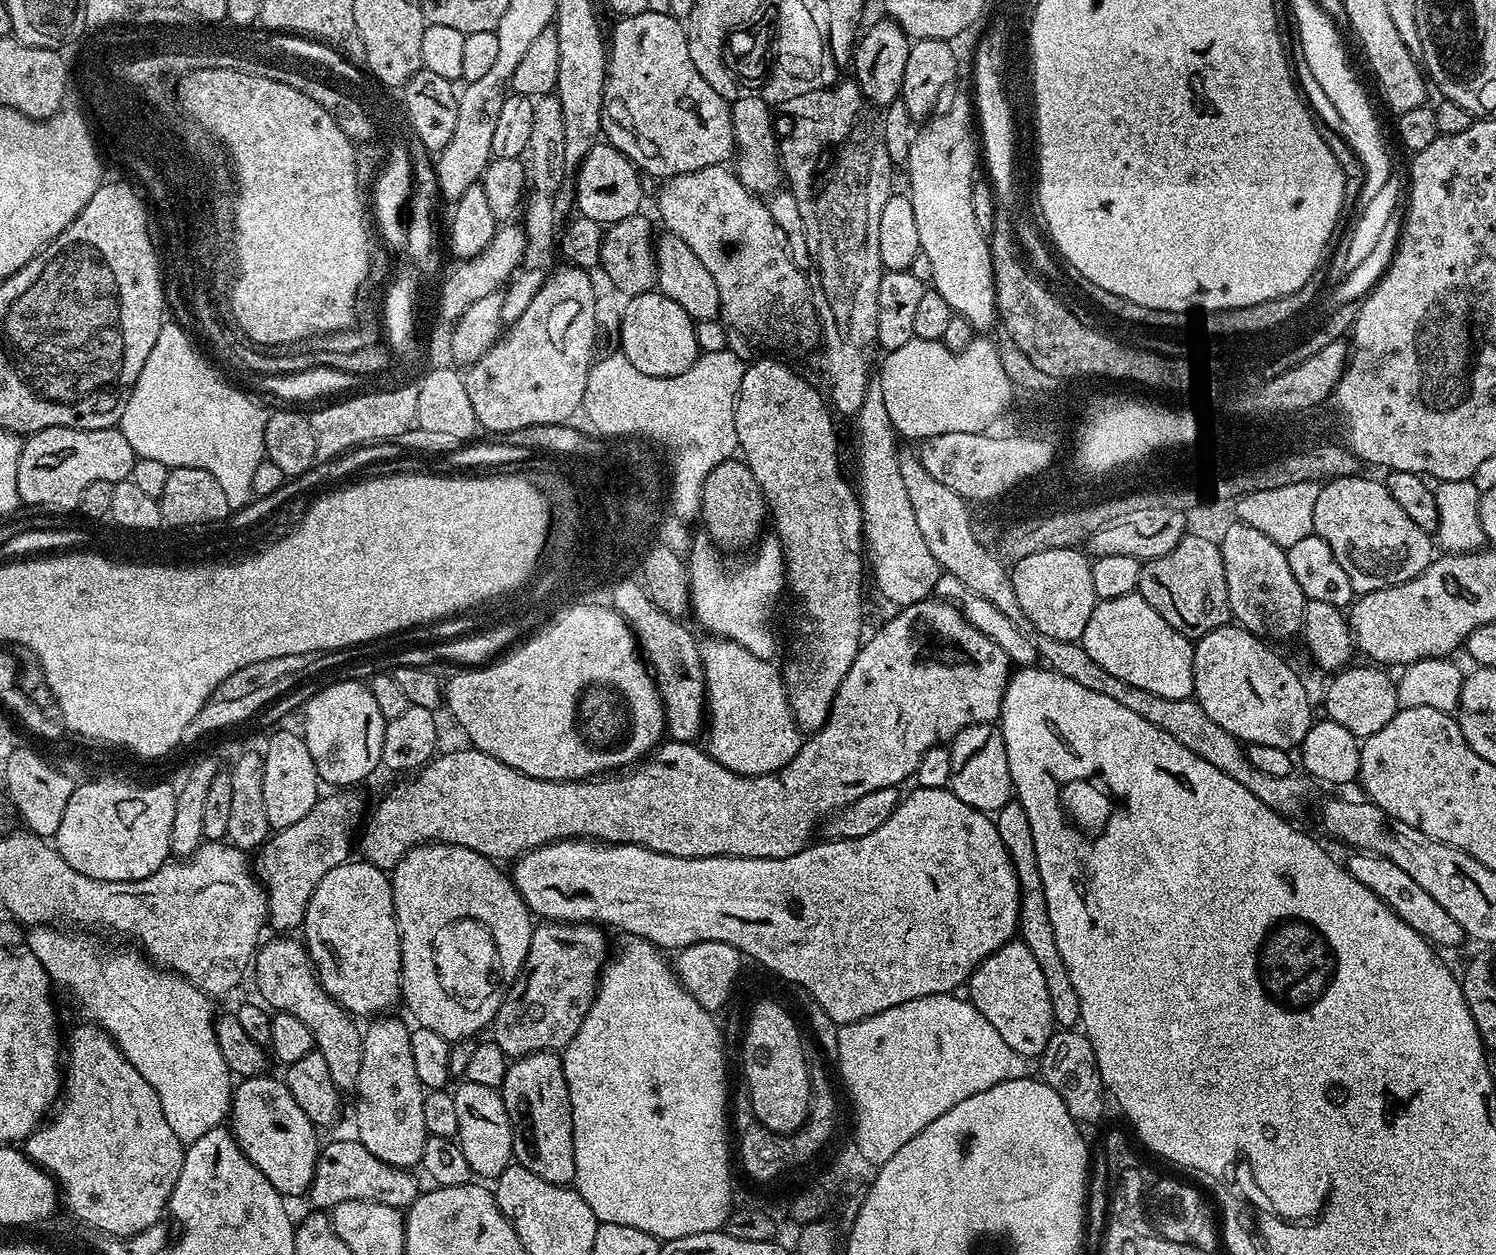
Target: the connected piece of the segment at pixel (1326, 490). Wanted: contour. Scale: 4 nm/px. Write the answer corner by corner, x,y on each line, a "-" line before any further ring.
1364,474
1329,479
1318,494
1314,505
1313,533
1334,550
1346,578
1350,578
1356,594
1373,592
1406,582
1434,559
1434,540
1424,532
1390,498
1387,483
1367,480

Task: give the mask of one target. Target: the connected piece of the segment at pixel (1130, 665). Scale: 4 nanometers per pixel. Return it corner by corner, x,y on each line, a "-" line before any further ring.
1139,591
1122,598
1097,600
1090,622
1086,622
1082,643
1086,654
1090,654
1098,666
1114,674
1114,678
1138,686
1138,690
1175,700
1187,700
1193,695
1193,641
1174,630
1174,626
1170,626
1170,622
1166,622
1150,602
1140,597

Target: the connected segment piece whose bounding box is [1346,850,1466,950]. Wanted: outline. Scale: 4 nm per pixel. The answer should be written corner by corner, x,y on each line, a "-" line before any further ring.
1356,850
1351,854
1353,856
1346,860
1350,875
1358,878
1358,882
1362,882
1366,890
1370,890
1378,899
1384,901
1394,910
1394,914
1398,914
1398,918
1402,918
1402,922
1418,930
1418,934
1422,934
1425,940
1440,950
1456,948
1460,943
1465,943
1462,926
1458,926
1458,922
1454,922
1454,918
1450,918
1450,914
1446,914
1446,910
1442,910
1442,906
1438,906
1438,902
1434,902
1434,898
1430,898
1430,894
1426,894
1426,890
1422,890
1422,886
1418,886
1414,878
1410,878
1410,874
1406,874
1406,870
1394,866
1390,858
1375,856
1372,852

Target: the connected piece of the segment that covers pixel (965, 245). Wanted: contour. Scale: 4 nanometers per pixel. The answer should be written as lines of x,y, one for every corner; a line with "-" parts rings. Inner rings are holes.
956,96
948,112
937,111
919,125
906,163
907,195
914,206
920,251
930,258
931,287
973,330
991,329
997,323
996,287
992,251
986,234
974,219
972,182
977,179
978,132
974,127
974,104

